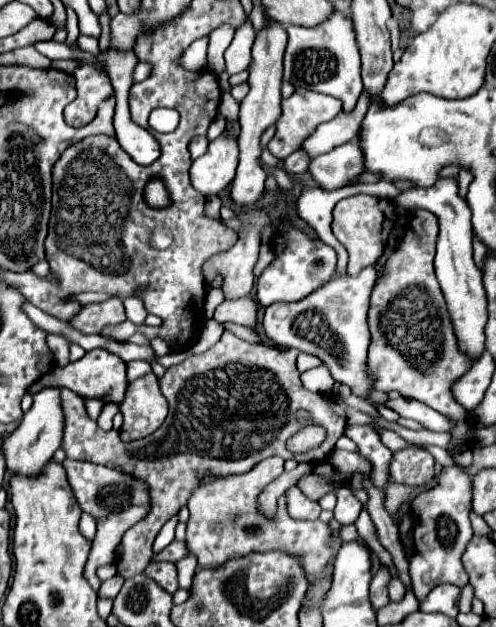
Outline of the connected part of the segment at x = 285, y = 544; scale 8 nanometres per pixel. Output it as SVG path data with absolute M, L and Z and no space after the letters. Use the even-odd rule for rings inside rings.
M267 458L259 462L253 470L247 474L227 476L227 478L211 478L205 480L191 496L187 508L191 512L191 518L187 522L187 544L197 556L197 562L201 568L219 568L231 558L241 558L253 552L269 552L269 550L281 550L289 556L295 556L301 564L301 568L307 574L309 586L321 578L323 570L329 562L335 560L341 540L333 538L333 532L327 524L305 524L293 520L287 510L285 514L275 514L273 518L265 518L259 512L257 496L261 490L277 480L283 474L283 458Z

